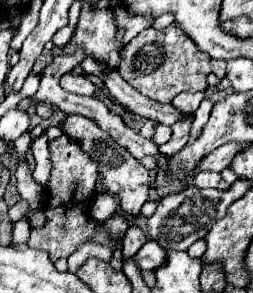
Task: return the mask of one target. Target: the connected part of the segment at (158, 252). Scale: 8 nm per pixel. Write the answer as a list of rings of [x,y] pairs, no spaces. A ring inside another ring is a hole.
[[[147,241],[133,257],[129,257],[129,261],[133,261],[139,269],[157,269],[157,265],[165,263],[165,249],[161,245],[157,245],[157,241]]]

